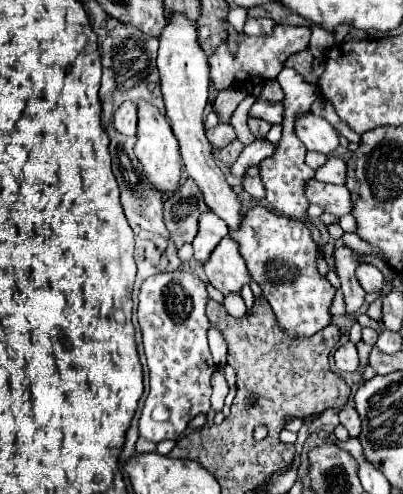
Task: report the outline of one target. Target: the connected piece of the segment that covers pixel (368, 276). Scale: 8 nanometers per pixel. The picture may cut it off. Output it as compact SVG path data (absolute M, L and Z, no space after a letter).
M361 264L357 268L357 280L359 284L363 286L363 290L367 294L371 292L381 292L383 290L383 284L385 284L385 278L383 274L379 272L379 268L375 268L373 264Z

